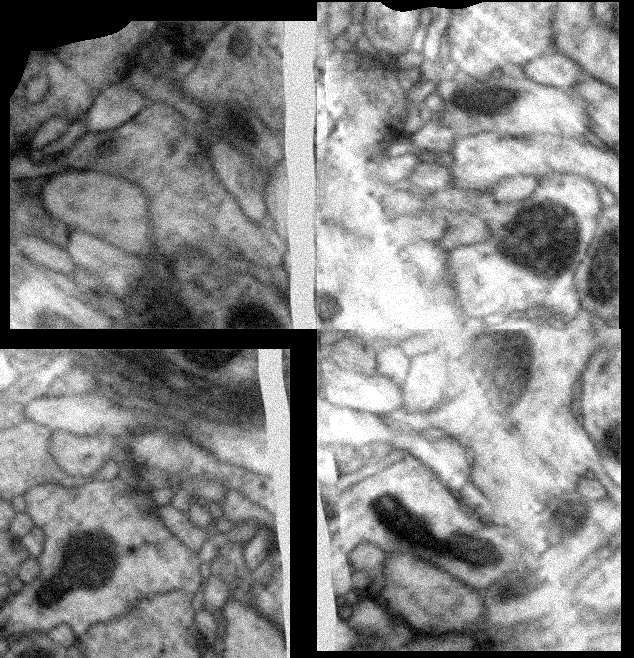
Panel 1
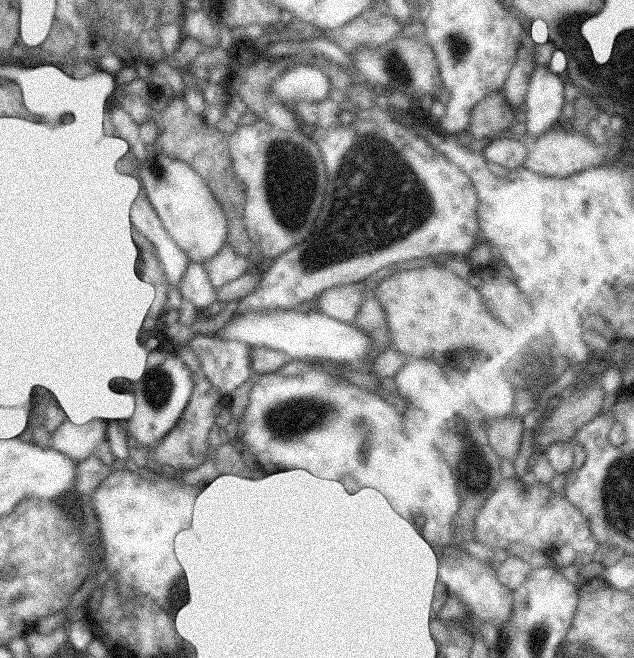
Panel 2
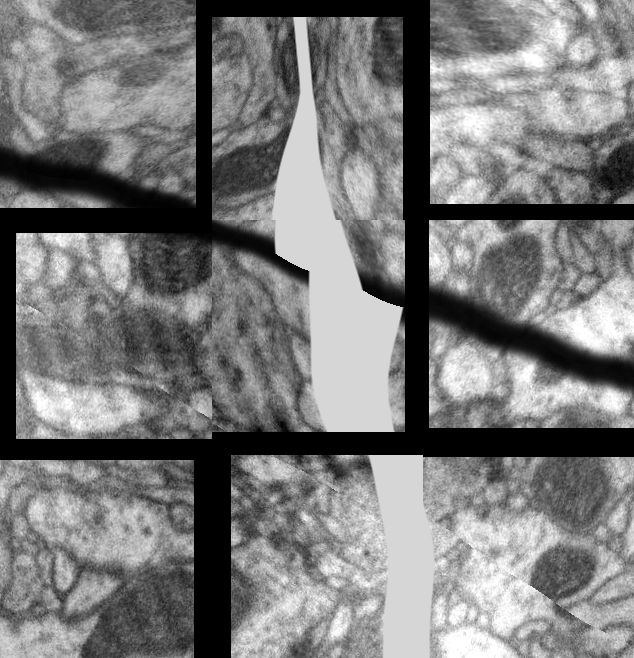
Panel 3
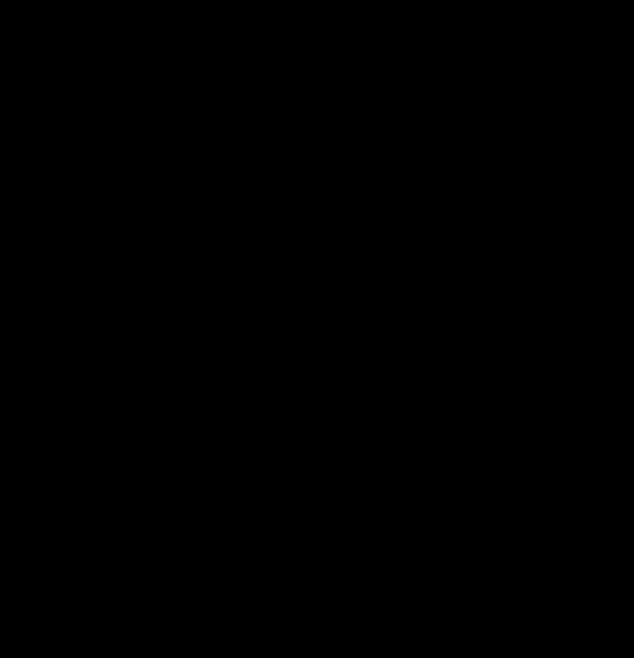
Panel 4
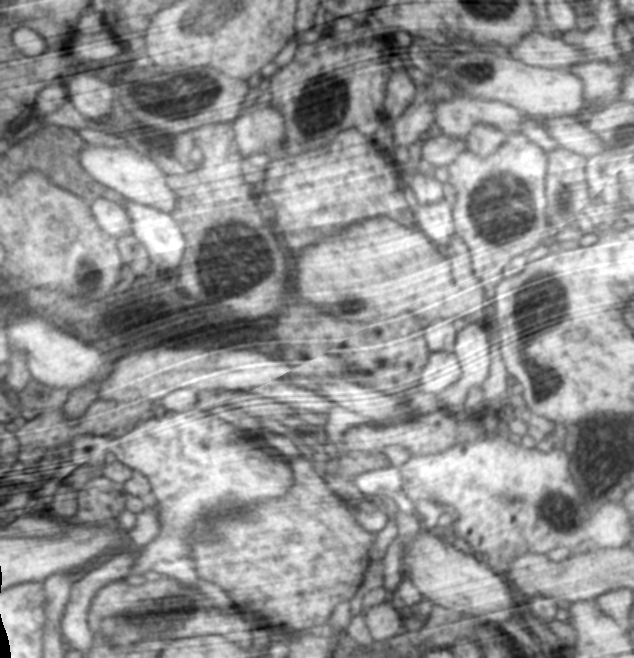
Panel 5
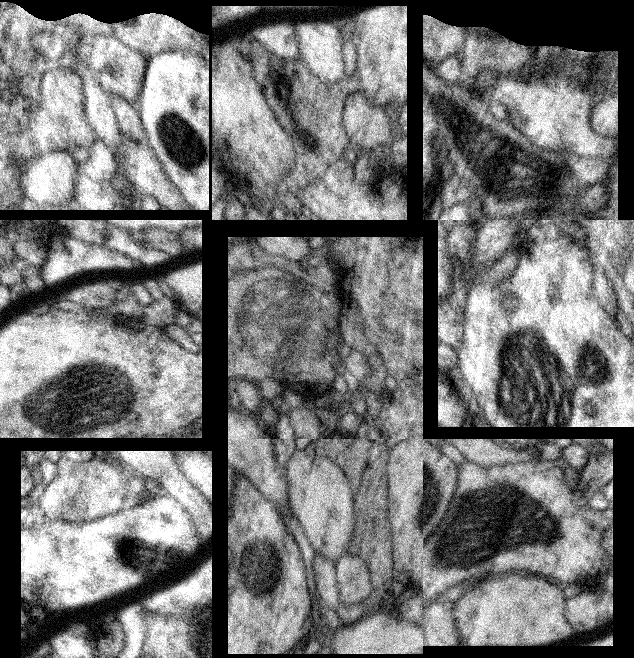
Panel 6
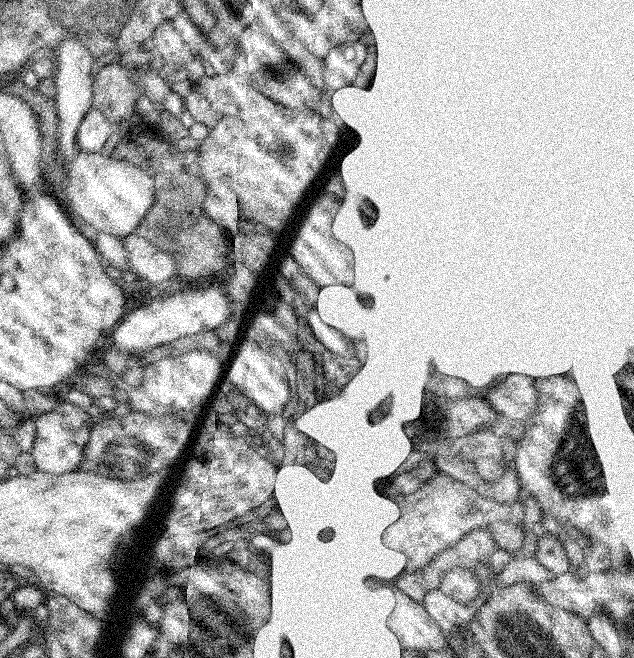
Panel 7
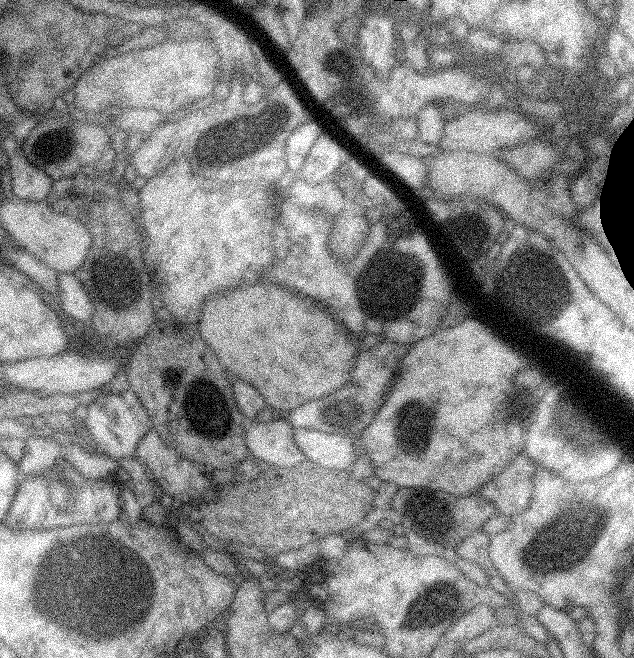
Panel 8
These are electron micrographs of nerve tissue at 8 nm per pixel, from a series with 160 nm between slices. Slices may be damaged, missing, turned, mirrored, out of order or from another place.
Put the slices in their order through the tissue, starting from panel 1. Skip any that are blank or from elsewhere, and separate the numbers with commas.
1, 5, 3, 8, 7, 6, 2

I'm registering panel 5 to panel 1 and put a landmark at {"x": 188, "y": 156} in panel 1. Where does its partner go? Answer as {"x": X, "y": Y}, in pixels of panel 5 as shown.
{"x": 162, "y": 121}

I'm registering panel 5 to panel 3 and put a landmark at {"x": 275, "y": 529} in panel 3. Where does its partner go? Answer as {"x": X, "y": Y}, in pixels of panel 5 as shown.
{"x": 330, "y": 469}

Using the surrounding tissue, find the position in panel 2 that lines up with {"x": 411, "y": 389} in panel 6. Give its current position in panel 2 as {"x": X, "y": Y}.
{"x": 248, "y": 44}

